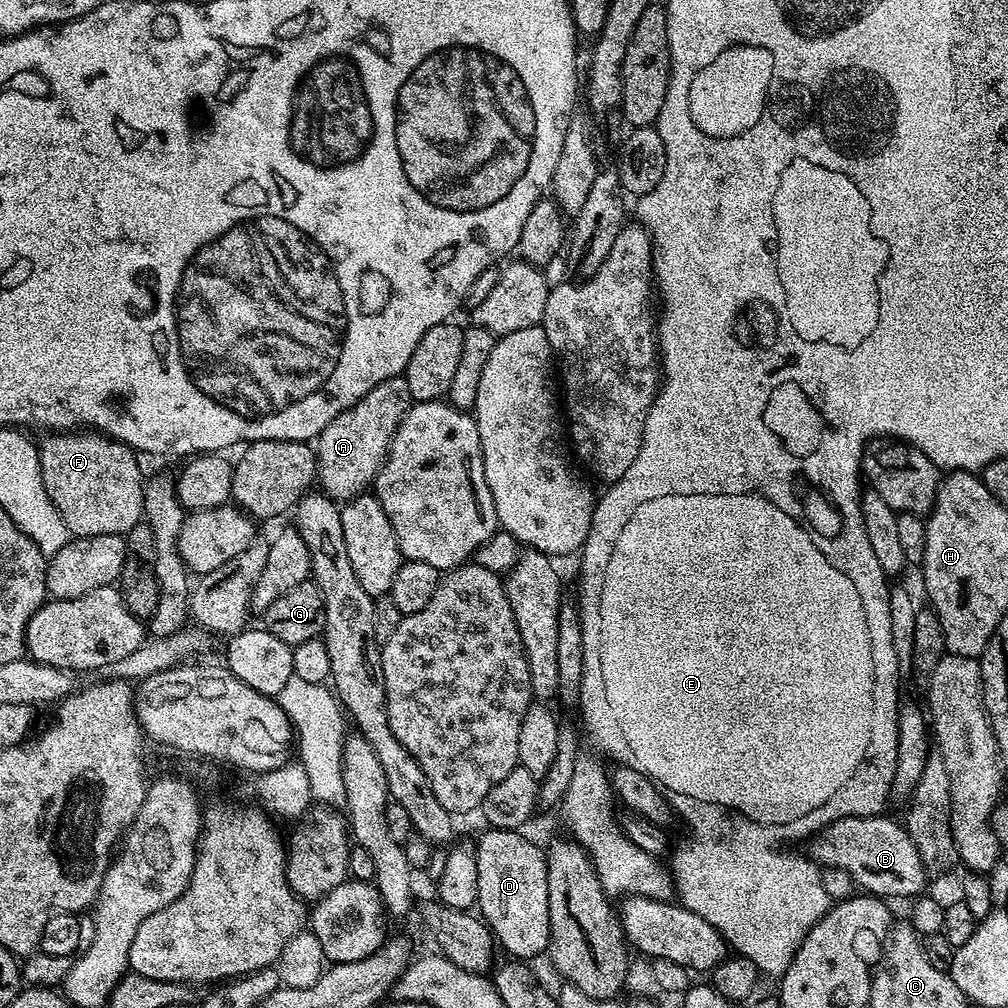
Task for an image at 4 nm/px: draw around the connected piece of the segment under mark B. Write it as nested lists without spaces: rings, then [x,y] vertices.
[[[888,814],[835,820],[811,837],[806,847],[807,855],[817,865],[846,870],[857,886],[873,896],[915,898],[925,891],[924,883],[930,880],[922,866],[922,858],[918,858],[918,846],[914,846],[903,823],[899,819],[891,820]]]

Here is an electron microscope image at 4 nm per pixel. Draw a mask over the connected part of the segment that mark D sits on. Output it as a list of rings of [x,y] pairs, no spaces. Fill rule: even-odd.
[[[488,828],[475,841],[478,862],[478,910],[491,929],[495,943],[508,951],[509,957],[521,962],[532,962],[535,956],[543,957],[548,950],[550,910],[548,909],[548,862],[545,853],[531,844],[519,831],[506,828]]]

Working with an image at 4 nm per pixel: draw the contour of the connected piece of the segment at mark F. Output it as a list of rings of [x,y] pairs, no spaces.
[[[95,430],[73,440],[48,440],[38,447],[46,494],[73,537],[124,536],[141,523],[146,480],[140,477],[140,464],[133,449]]]

